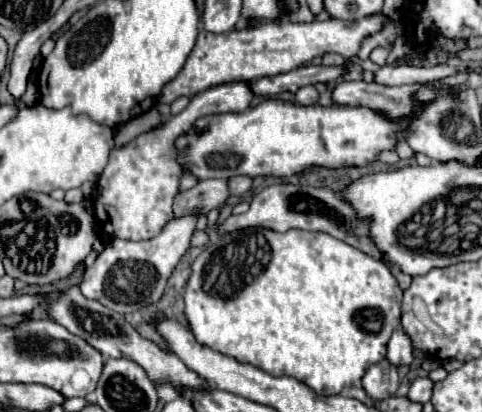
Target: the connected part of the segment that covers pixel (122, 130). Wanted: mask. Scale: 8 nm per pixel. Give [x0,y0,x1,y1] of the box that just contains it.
[115,108,161,146]

